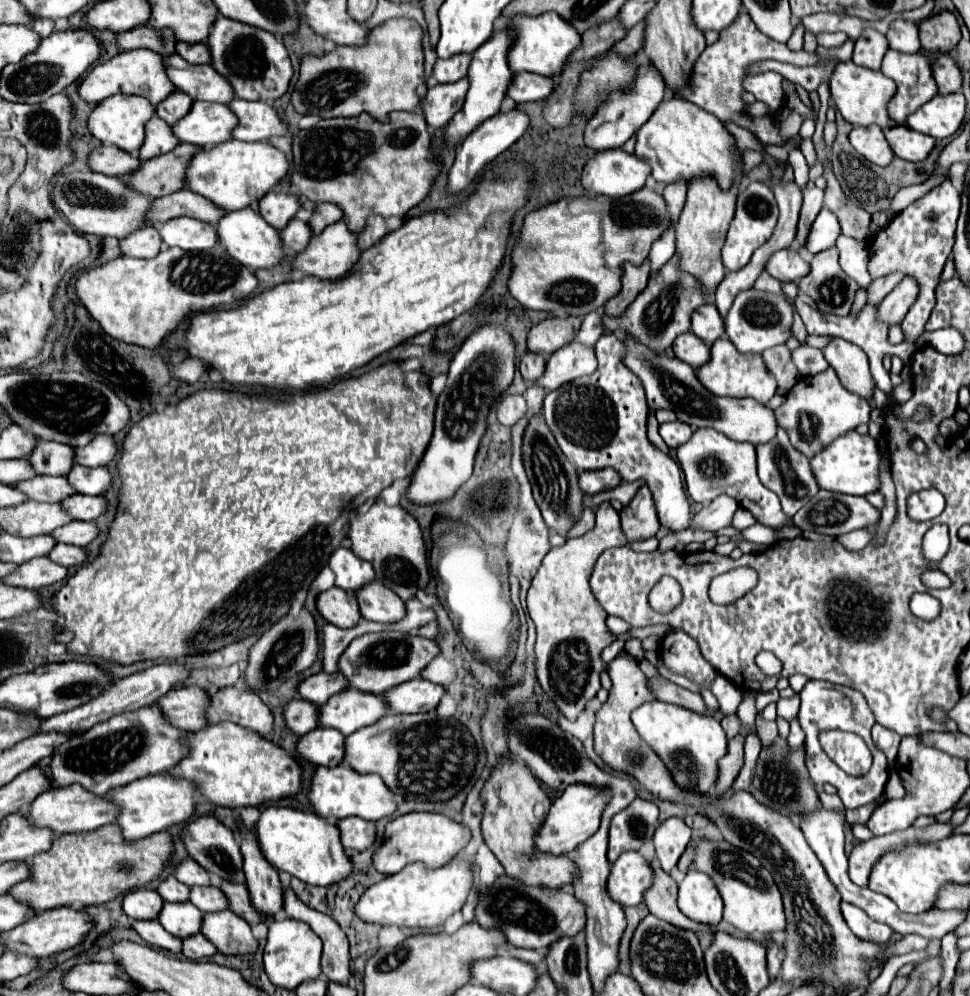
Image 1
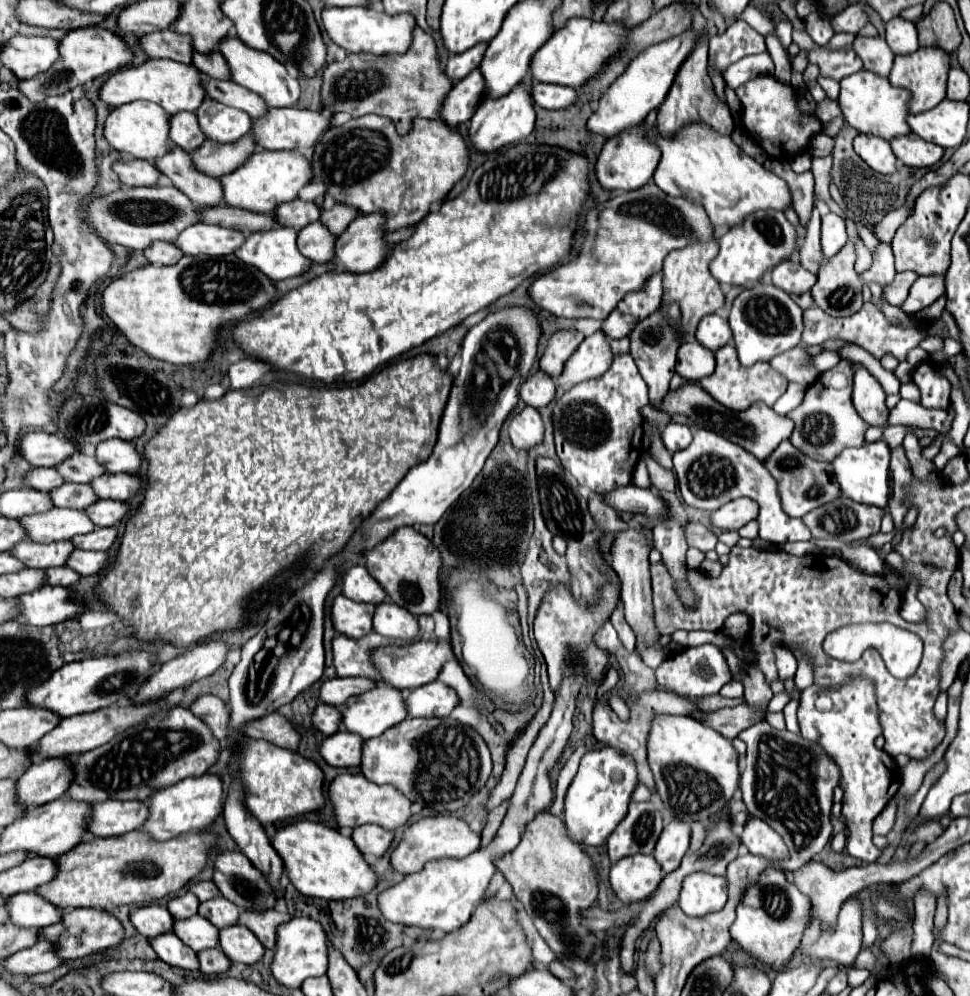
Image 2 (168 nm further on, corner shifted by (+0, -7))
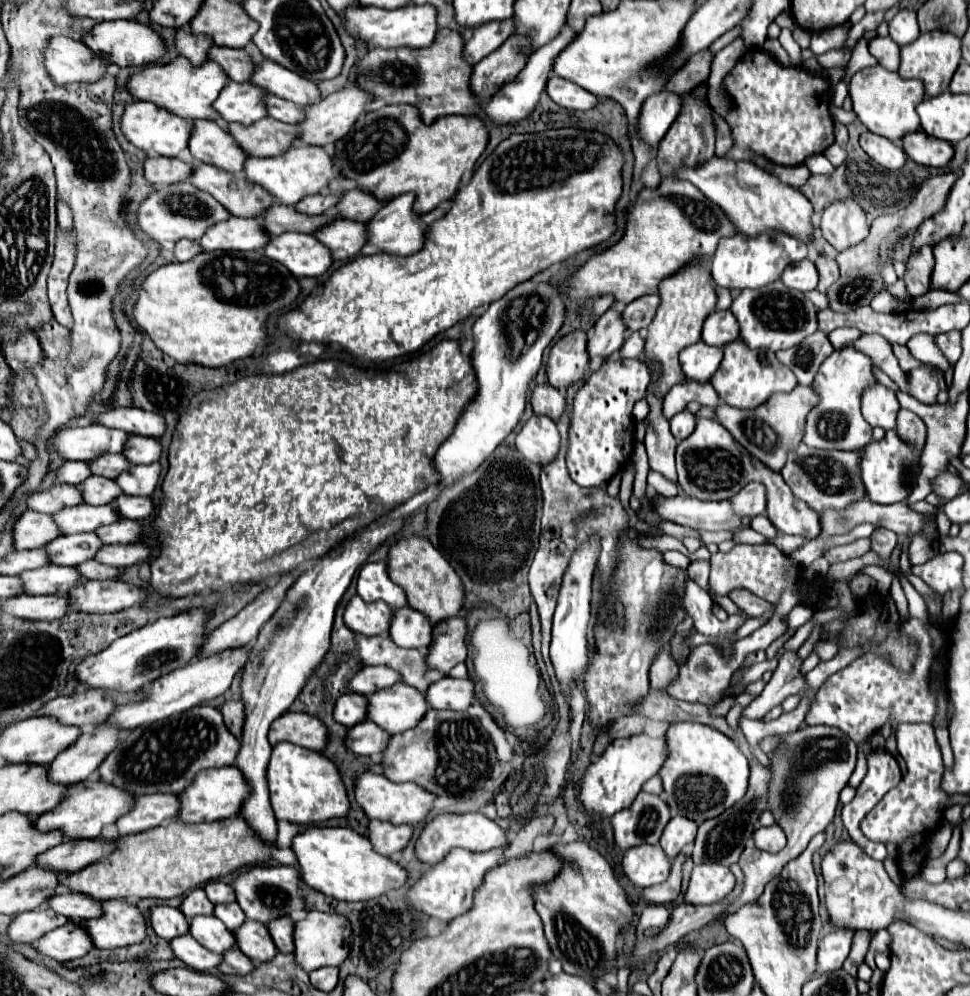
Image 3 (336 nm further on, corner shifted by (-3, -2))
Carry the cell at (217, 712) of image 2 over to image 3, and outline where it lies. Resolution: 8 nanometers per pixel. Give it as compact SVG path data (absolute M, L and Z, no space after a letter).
M228 700L220 706L220 712L224 716L226 728L238 738L242 732L242 702L240 700Z

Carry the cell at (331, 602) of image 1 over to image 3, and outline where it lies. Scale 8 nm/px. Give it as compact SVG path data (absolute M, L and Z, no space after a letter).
M354 596L344 610L344 624L364 636L386 634L390 628L392 610L384 602L364 602L362 598Z

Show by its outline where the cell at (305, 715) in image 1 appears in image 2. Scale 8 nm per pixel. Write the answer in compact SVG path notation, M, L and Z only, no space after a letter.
M319 703L313 713L313 725L327 737L337 733L339 731L339 709Z

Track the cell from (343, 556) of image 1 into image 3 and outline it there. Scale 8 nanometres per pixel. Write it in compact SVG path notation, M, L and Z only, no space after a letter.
M366 562L358 572L358 596L364 602L382 600L390 608L406 606L404 590L390 580L384 562Z

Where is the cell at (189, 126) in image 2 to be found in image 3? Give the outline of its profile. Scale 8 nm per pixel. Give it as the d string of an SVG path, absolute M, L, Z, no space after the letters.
M192 120L188 148L194 164L214 164L228 172L240 172L246 160L246 154L230 142L230 134L212 120Z

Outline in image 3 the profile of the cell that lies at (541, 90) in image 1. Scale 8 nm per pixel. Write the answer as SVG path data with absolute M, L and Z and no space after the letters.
M552 76L546 84L546 92L548 96L562 108L568 110L590 110L592 106L596 106L596 96L582 90L578 84Z

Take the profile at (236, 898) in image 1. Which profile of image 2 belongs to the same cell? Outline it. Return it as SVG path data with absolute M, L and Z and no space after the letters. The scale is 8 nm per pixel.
M275 909L261 911L261 913L257 913L257 911L241 911L239 925L249 927L267 949L275 949L275 937L277 937L275 929L281 923L287 923L289 919L291 919L289 913L279 913Z

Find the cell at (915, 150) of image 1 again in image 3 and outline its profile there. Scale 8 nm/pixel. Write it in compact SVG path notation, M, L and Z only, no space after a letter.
M924 130L906 134L902 138L902 148L910 160L932 168L944 168L954 156L954 148L950 142L940 142L938 138L930 138Z

